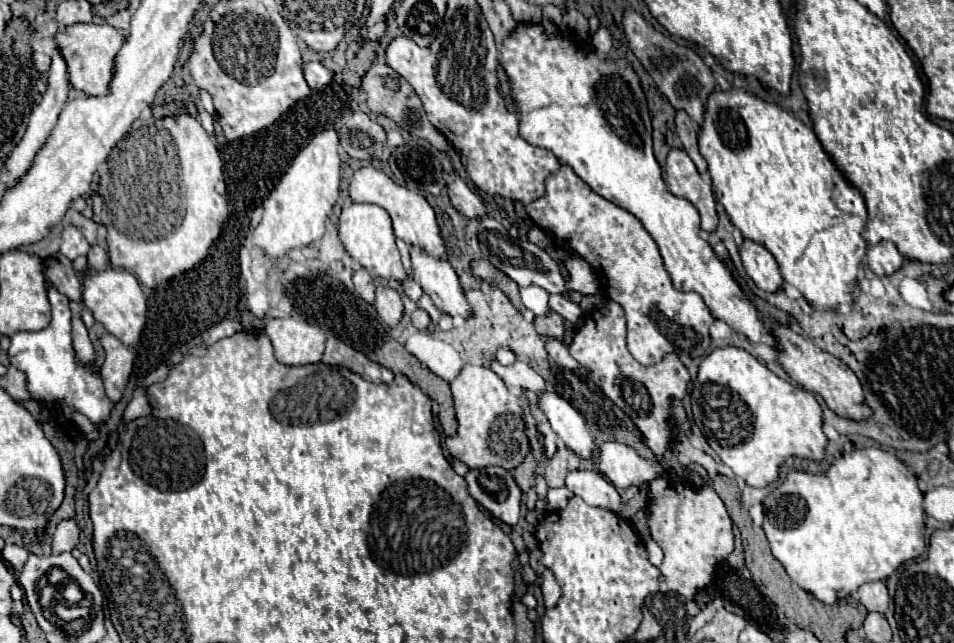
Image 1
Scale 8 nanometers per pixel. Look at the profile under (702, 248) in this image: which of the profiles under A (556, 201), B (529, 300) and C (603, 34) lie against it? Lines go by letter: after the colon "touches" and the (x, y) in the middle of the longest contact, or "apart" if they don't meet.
A: touches (646, 231)
B: apart
C: touches (599, 53)

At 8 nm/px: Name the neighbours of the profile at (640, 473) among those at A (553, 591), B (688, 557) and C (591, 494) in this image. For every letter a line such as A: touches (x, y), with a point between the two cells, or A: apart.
A: apart
B: touches (656, 477)
C: touches (606, 479)

